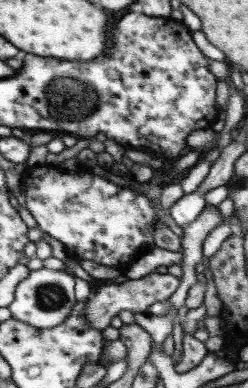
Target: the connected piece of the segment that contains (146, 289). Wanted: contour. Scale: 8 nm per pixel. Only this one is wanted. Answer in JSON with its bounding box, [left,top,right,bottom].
[83,271,179,330]

